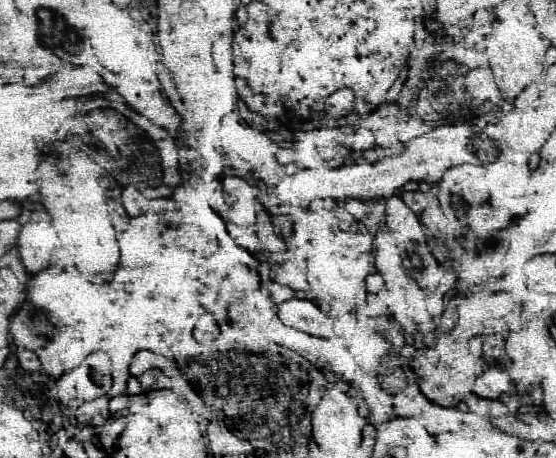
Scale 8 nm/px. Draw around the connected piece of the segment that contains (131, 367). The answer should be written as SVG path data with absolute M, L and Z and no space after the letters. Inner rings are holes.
M138 350L134 352L134 356L130 358L130 364L128 364L128 374L130 376L140 376L144 370L148 370L154 362L154 354L148 352L148 350Z

